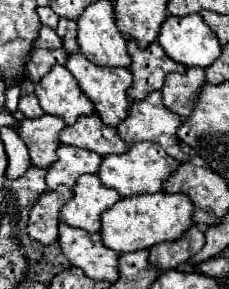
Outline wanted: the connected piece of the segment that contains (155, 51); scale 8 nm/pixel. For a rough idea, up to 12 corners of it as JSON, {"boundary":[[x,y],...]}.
{"boundary":[[127,43],[131,101],[143,101],[165,83],[165,73],[187,67],[169,59],[159,43]]}

